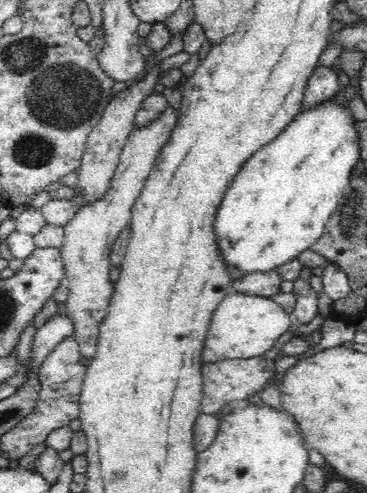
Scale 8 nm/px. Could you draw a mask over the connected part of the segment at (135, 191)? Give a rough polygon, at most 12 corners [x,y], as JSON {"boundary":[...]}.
{"boundary":[[178,109],[132,129],[104,197],[80,207],[59,250],[66,316],[97,355],[115,284],[111,245],[131,222]]}

